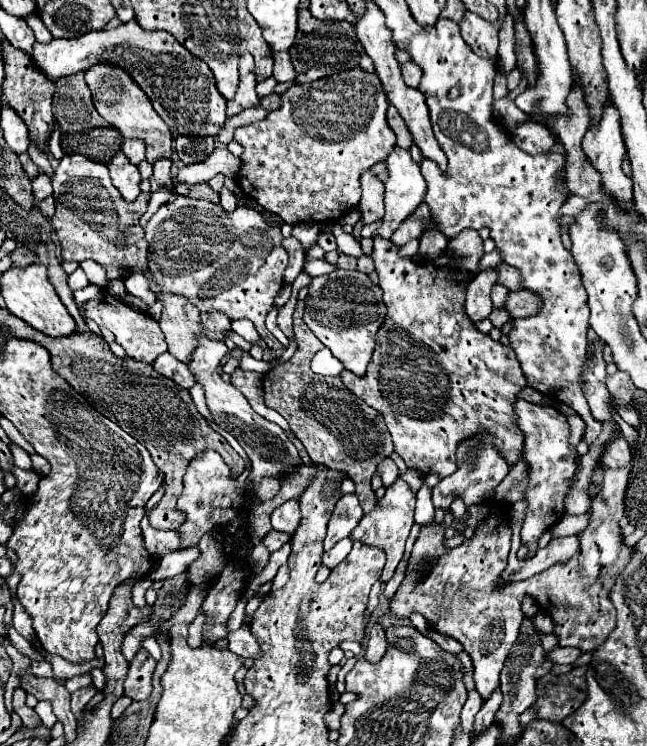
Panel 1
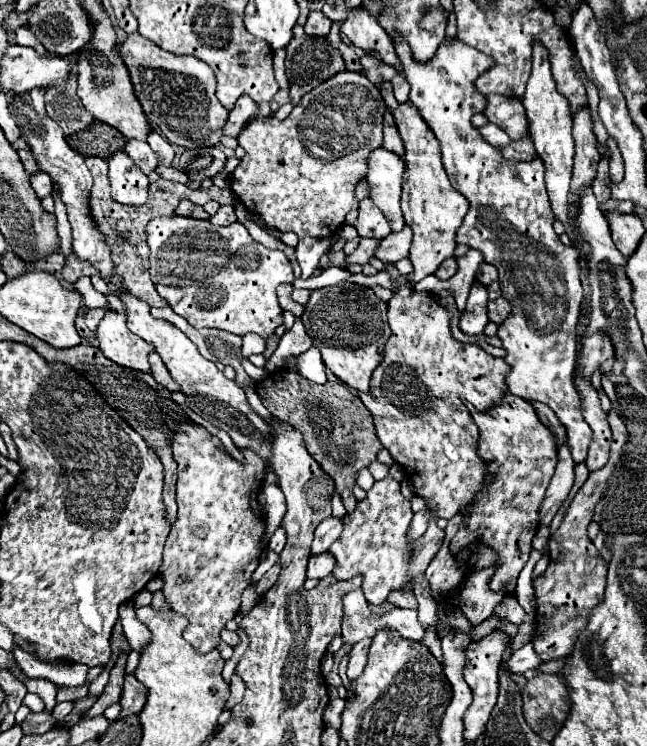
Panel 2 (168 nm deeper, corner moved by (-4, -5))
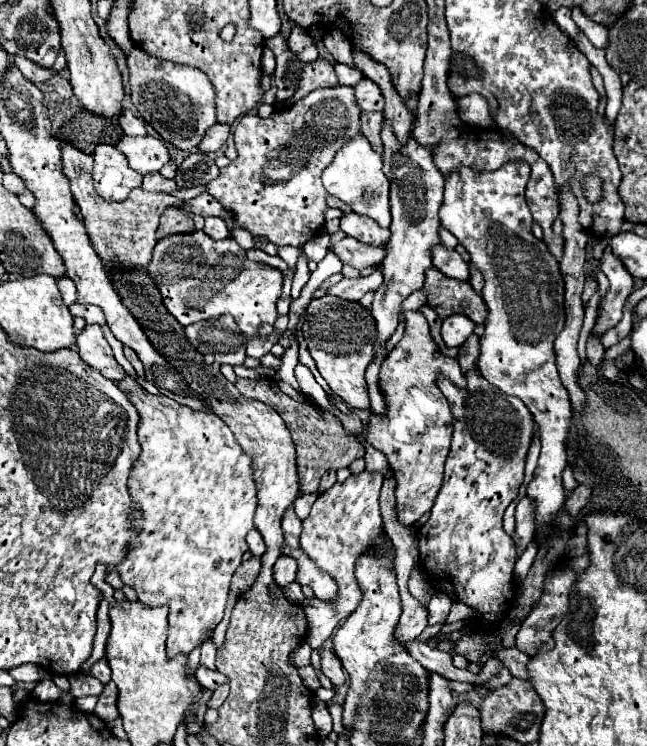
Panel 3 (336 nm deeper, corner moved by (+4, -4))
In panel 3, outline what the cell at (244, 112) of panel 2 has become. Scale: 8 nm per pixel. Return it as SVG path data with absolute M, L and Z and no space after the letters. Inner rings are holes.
M218 122L206 132L206 136L204 136L202 144L200 144L200 150L206 152L206 154L214 152L214 150L218 150L218 148L222 148L226 144L228 136L230 136L230 124L220 124Z

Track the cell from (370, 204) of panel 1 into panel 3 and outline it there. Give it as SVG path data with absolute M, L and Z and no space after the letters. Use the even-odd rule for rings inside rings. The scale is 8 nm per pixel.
M348 212L342 216L340 228L346 236L352 236L366 244L384 244L390 240L390 230L378 226L370 216Z

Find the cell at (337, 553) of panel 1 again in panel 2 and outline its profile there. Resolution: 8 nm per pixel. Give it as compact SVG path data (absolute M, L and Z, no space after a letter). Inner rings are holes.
M320 553L320 555L310 555L308 567L306 567L306 577L308 579L324 579L326 575L330 575L330 571L334 569L334 557L328 553Z

